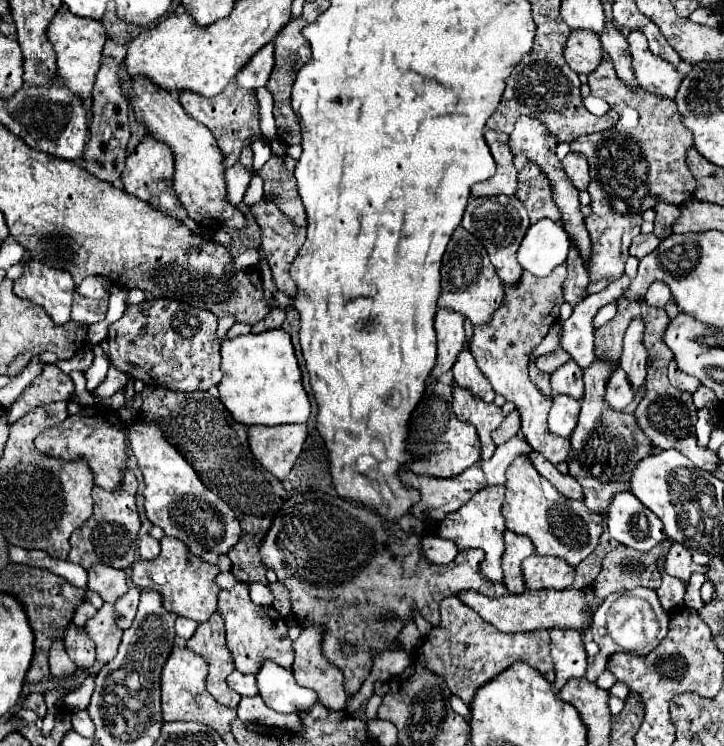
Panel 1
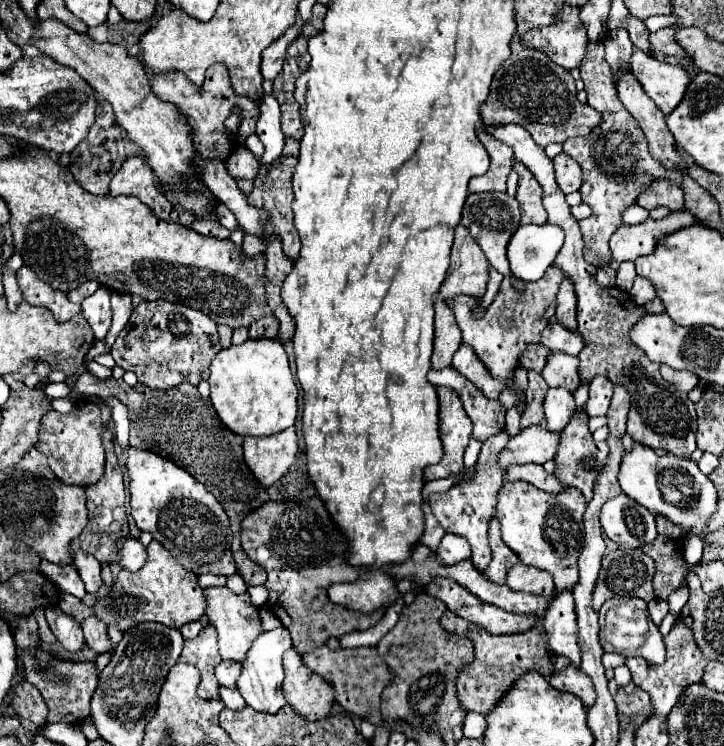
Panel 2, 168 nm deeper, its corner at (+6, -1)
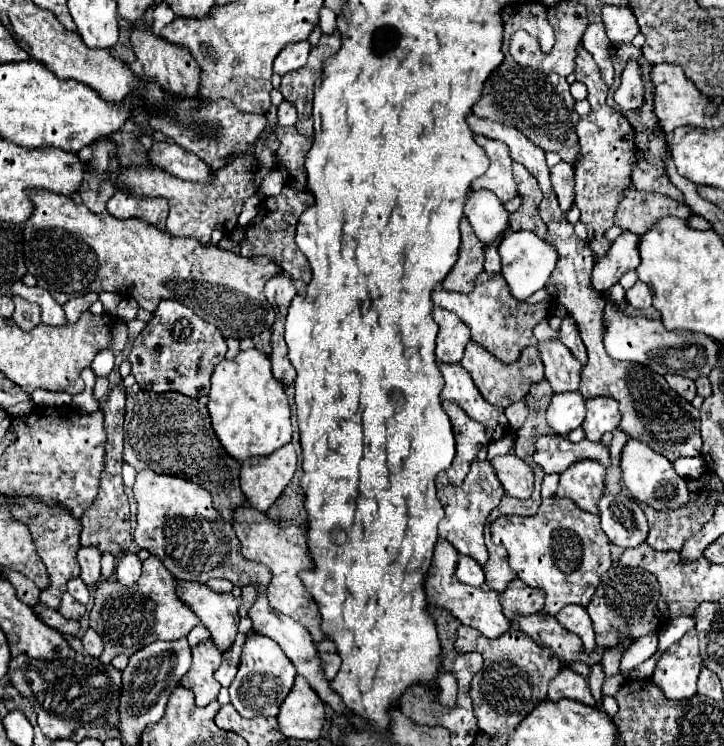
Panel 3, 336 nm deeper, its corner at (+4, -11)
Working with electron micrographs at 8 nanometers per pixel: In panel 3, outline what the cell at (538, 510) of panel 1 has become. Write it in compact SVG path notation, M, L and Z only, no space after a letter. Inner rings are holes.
M552 496L542 500L532 518L504 518L492 522L492 540L506 546L510 568L520 580L546 592L544 612L552 616L568 604L588 606L600 576L612 566L610 542L600 528L600 518L584 512L570 498Z

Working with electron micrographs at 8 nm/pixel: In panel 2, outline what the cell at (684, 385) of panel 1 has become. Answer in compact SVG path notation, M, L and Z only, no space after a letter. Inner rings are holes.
M660 366L660 372L662 372L662 378L664 380L668 380L670 384L674 384L678 390L682 390L682 392L690 392L692 388L696 388L696 384L698 384L698 378L696 378L696 374L692 374L692 372L688 372L688 370L672 370L672 368L668 368L668 366Z

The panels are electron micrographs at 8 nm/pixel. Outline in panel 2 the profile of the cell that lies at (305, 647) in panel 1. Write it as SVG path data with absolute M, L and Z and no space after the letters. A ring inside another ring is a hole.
M296 650L284 654L284 672L286 678L282 682L282 692L292 710L308 722L326 718L334 704L332 686L328 686L316 672L308 670Z

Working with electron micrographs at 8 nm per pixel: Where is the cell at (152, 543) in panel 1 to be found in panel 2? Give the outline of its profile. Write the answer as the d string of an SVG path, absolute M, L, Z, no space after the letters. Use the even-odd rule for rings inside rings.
M136 538L126 540L120 550L120 566L128 572L136 572L144 566L144 562L146 562L146 548Z

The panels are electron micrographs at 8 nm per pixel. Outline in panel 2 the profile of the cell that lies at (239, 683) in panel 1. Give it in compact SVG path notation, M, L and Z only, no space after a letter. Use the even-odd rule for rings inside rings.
M222 660L222 662L216 666L216 678L218 678L218 682L224 684L224 686L234 688L238 674L240 674L240 664L238 664L238 662Z

